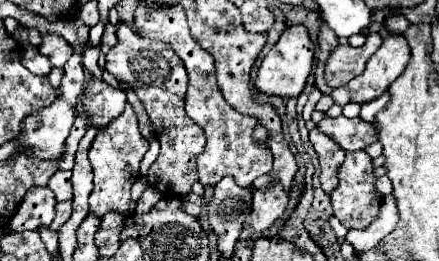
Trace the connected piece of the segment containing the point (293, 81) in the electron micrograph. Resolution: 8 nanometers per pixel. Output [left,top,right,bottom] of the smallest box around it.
[256,25,314,97]

